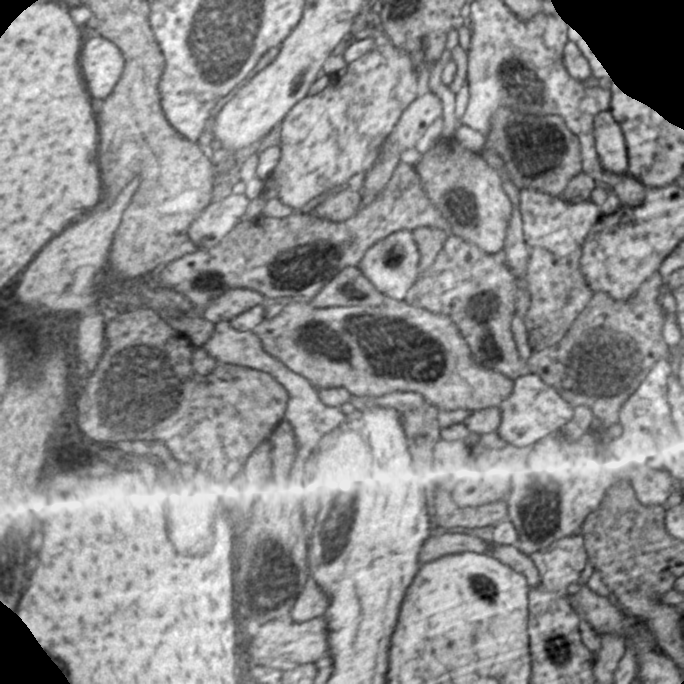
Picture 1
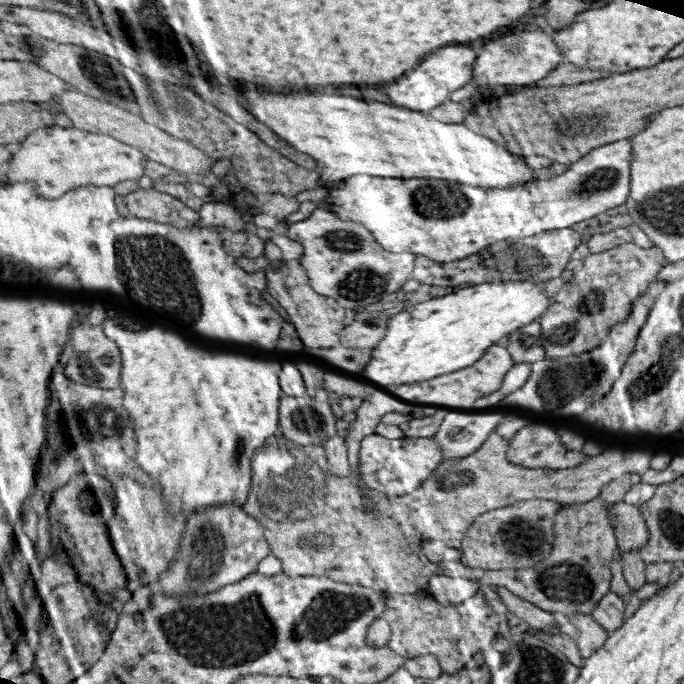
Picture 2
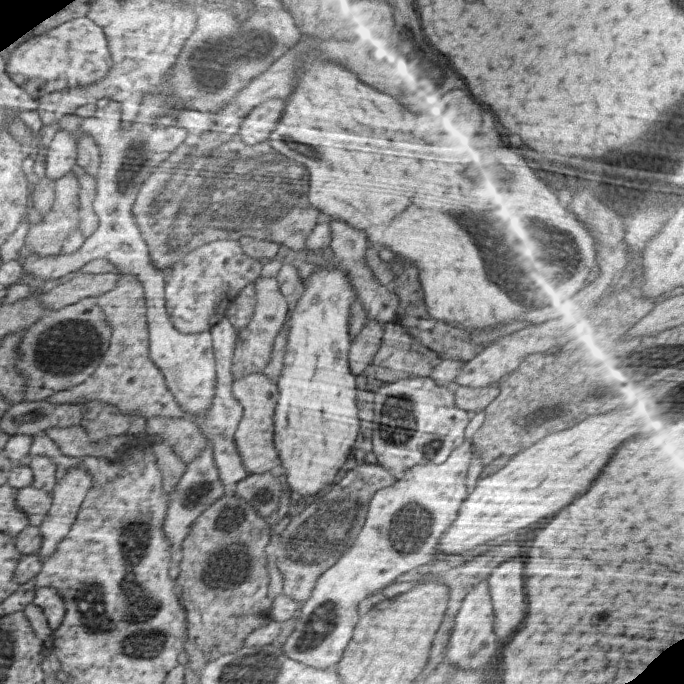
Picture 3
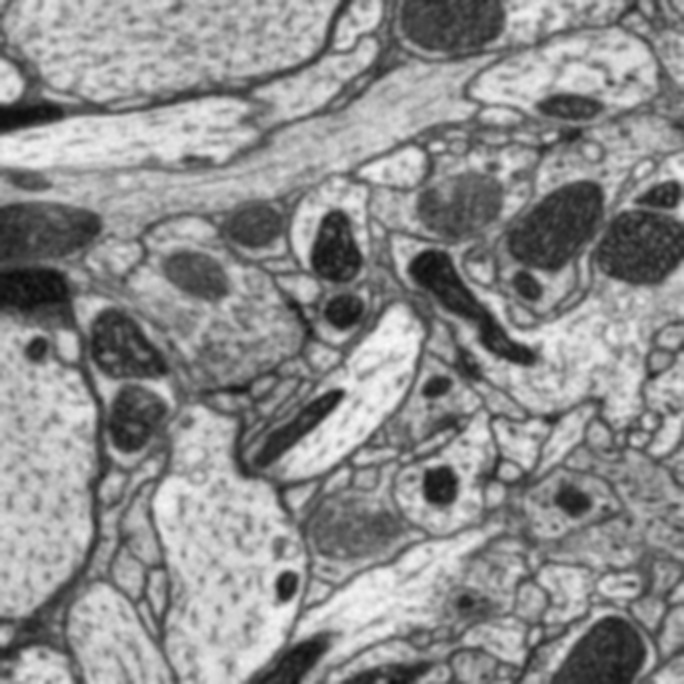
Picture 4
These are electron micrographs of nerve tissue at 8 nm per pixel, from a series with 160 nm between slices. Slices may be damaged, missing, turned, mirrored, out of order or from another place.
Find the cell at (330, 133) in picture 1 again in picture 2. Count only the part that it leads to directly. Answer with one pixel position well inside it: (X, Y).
(545, 258)

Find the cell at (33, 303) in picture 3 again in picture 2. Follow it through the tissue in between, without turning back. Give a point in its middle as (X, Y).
(589, 635)

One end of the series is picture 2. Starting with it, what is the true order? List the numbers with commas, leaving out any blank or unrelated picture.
2, 3, 4, 1

